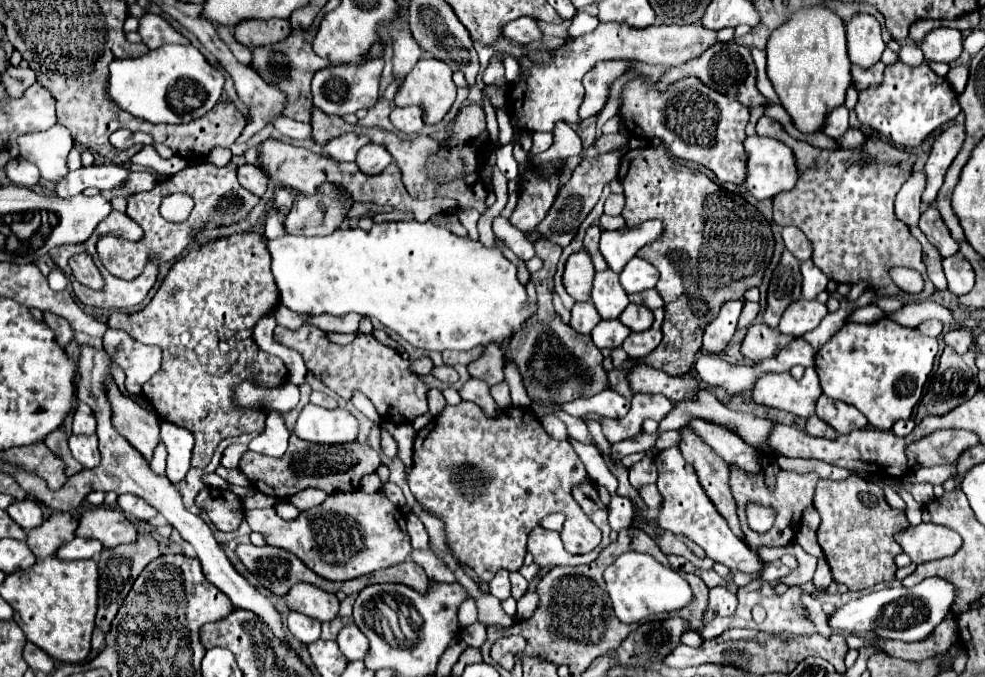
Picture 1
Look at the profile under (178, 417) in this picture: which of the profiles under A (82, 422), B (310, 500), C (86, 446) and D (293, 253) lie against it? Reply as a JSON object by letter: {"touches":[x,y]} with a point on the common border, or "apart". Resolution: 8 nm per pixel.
{"A":"apart","B":"apart","C":"apart","D":{"touches":[272,271]}}

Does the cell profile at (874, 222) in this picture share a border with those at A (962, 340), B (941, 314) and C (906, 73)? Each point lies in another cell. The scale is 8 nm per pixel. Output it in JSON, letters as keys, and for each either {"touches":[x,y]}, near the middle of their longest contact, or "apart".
{"A":"apart","B":{"touches":[917,300]},"C":{"touches":[899,145]}}

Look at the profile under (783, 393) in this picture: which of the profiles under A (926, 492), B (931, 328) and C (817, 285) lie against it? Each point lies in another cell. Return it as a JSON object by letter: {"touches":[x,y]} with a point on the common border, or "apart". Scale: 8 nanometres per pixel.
{"A":"apart","B":"apart","C":"apart"}

